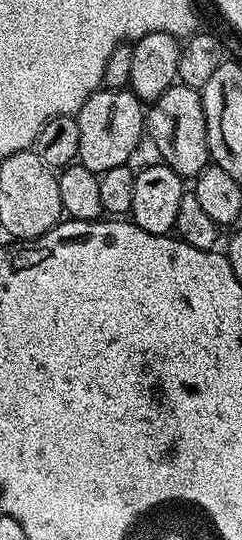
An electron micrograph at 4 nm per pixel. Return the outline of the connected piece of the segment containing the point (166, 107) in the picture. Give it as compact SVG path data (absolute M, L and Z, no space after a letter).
M182 84L170 86L146 109L146 133L160 152L159 160L168 165L179 177L194 179L210 163L208 132L204 118L204 98L201 90Z

